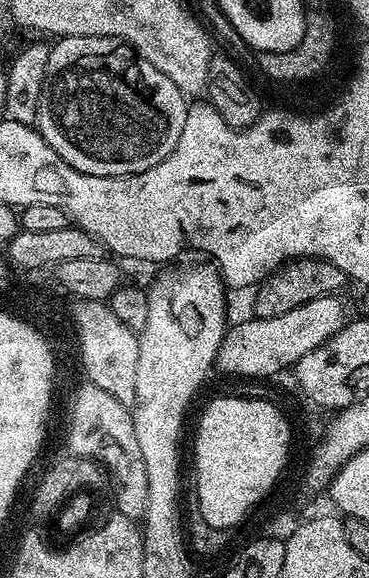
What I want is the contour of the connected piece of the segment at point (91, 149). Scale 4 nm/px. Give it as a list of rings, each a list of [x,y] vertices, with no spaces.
[[[81,35],[60,37],[56,42],[59,43],[51,46],[47,61],[37,129],[65,164],[89,176],[125,176],[153,168],[177,148],[189,102],[164,72],[159,72],[119,38]]]

